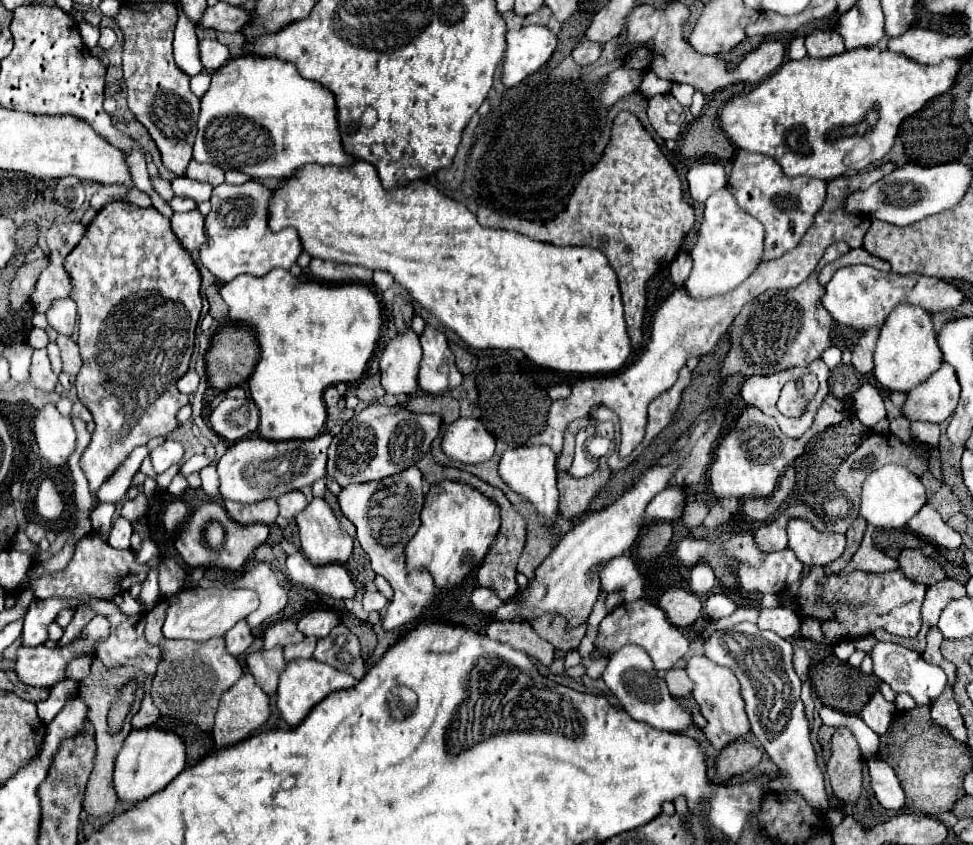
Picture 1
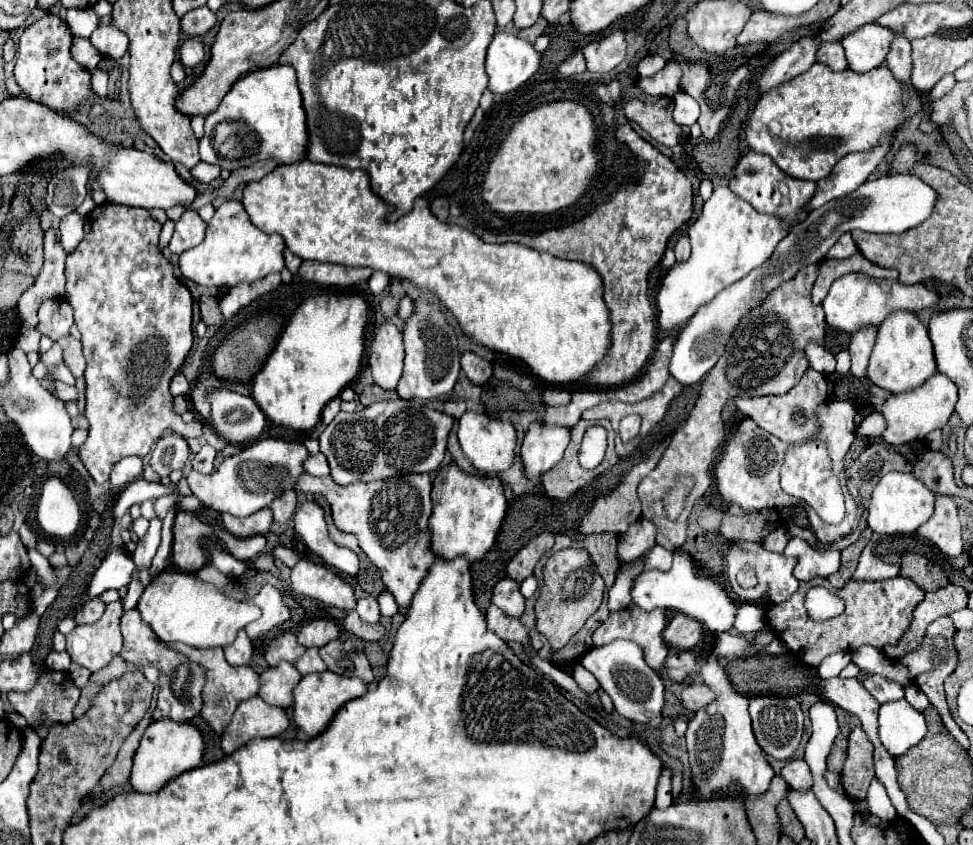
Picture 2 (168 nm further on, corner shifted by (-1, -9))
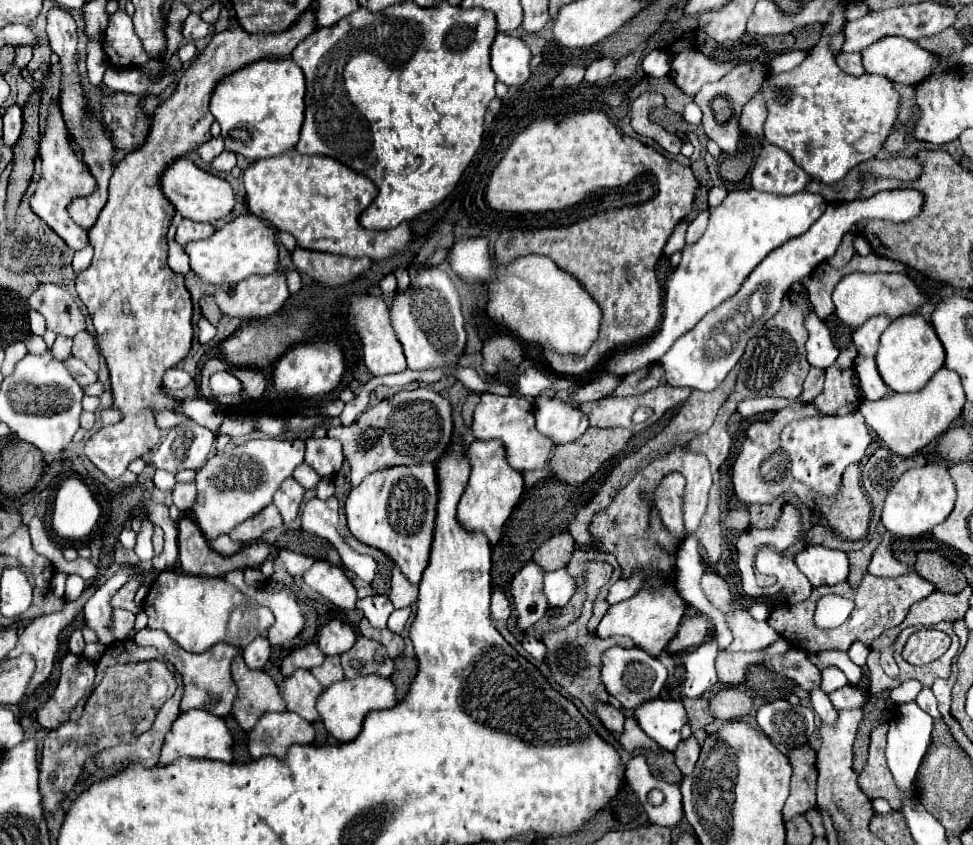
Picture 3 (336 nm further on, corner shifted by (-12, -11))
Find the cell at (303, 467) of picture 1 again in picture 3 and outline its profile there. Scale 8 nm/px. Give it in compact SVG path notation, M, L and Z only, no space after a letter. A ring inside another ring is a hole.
M299 437L289 439L251 439L233 451L217 453L197 471L197 499L191 507L191 517L197 521L207 539L219 533L229 533L237 523L263 511L279 485L293 477L293 471L303 463L305 441Z

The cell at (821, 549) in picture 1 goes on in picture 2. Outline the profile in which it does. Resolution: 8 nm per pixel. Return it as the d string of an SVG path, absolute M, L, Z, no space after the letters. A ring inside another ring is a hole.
M790 539L784 555L798 561L794 567L794 575L798 581L810 581L818 575L830 577L840 569L840 551L818 551L804 543L804 539Z

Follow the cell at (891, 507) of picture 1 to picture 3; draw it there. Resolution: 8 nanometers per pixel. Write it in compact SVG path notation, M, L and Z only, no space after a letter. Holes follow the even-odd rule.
M925 465L911 469L901 475L901 479L895 483L895 487L889 491L881 523L889 533L895 537L919 537L927 531L931 531L935 525L943 523L955 503L955 485L945 465Z

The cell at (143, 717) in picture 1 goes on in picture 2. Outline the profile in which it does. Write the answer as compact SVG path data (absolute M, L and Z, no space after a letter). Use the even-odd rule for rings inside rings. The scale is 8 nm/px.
M136 609L124 613L124 619L120 623L122 635L124 635L124 649L120 653L122 659L136 663L136 665L154 665L160 669L160 695L158 695L158 705L154 709L154 719L170 717L176 721L190 721L196 717L204 705L202 701L202 691L206 685L206 675L204 667L198 663L192 663L184 653L174 651L166 647L144 621L140 619L140 613Z

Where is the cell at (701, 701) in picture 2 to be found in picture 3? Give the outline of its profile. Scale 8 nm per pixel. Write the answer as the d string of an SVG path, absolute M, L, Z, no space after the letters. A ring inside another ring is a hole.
M731 687L711 695L707 713L717 721L731 721L731 719L745 717L751 711L751 705L753 705L753 699L749 693Z

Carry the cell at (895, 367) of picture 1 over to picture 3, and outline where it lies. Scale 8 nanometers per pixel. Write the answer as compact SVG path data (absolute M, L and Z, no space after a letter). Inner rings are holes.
M903 315L891 321L891 325L883 331L879 351L877 351L877 369L887 383L897 393L909 393L909 391L919 391L923 385L927 385L929 377L943 367L945 363L945 349L931 327L929 321L925 321L921 315Z

